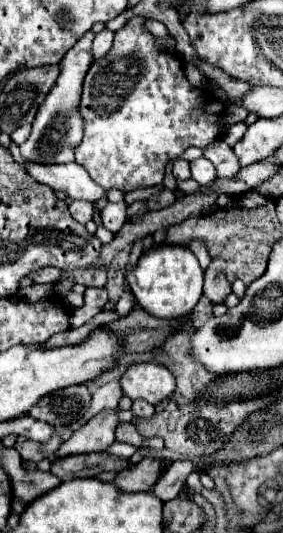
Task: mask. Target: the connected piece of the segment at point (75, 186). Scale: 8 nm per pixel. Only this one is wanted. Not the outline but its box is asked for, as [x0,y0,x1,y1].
[28,163,106,203]

